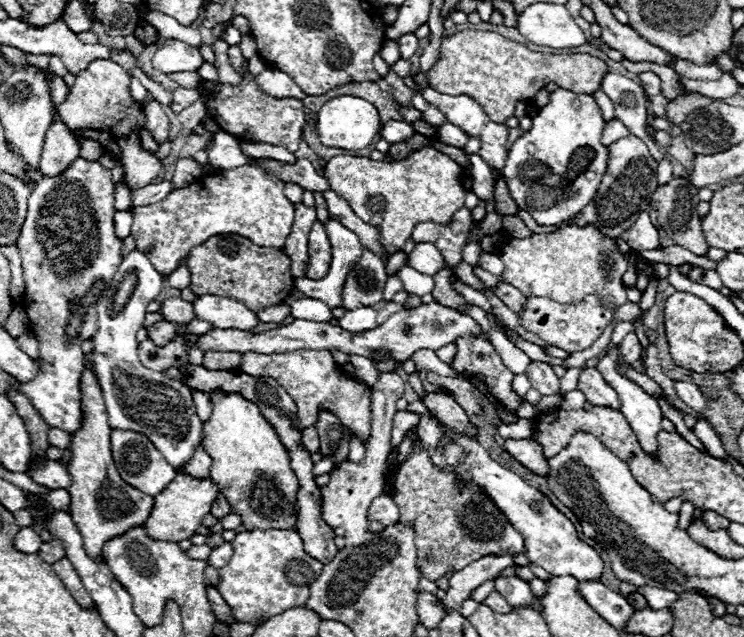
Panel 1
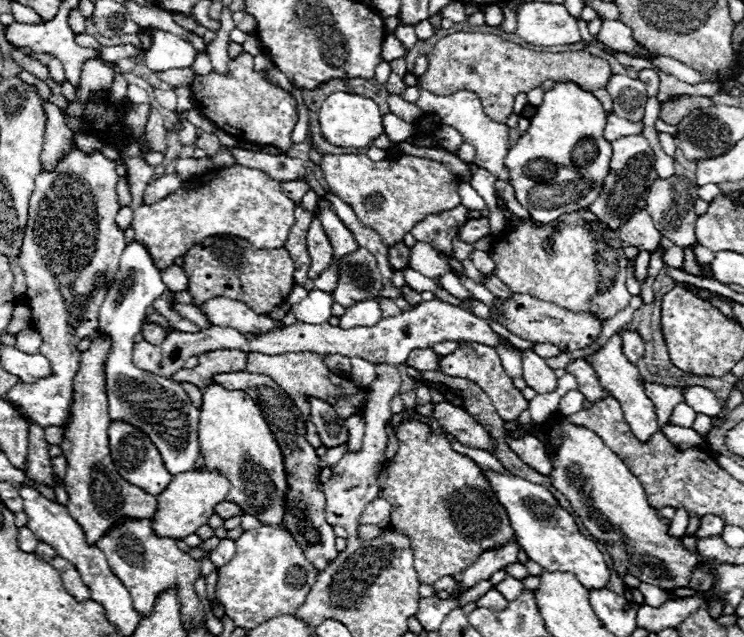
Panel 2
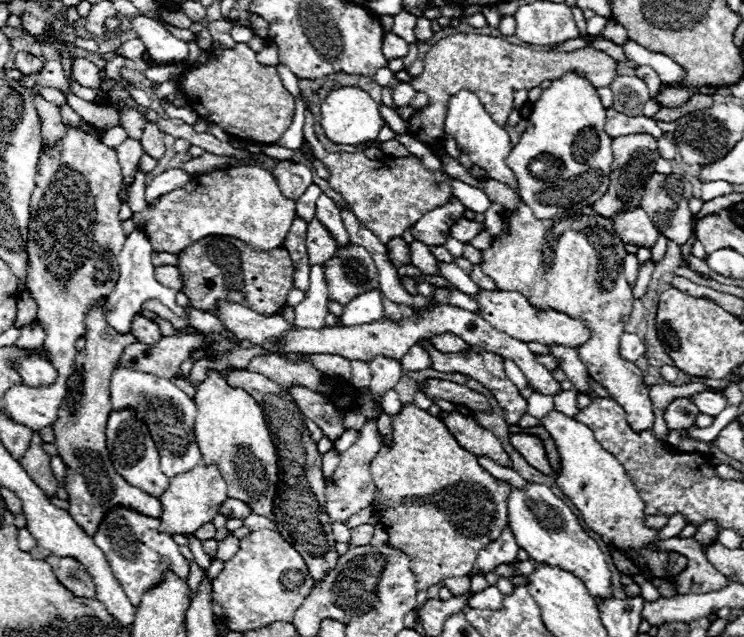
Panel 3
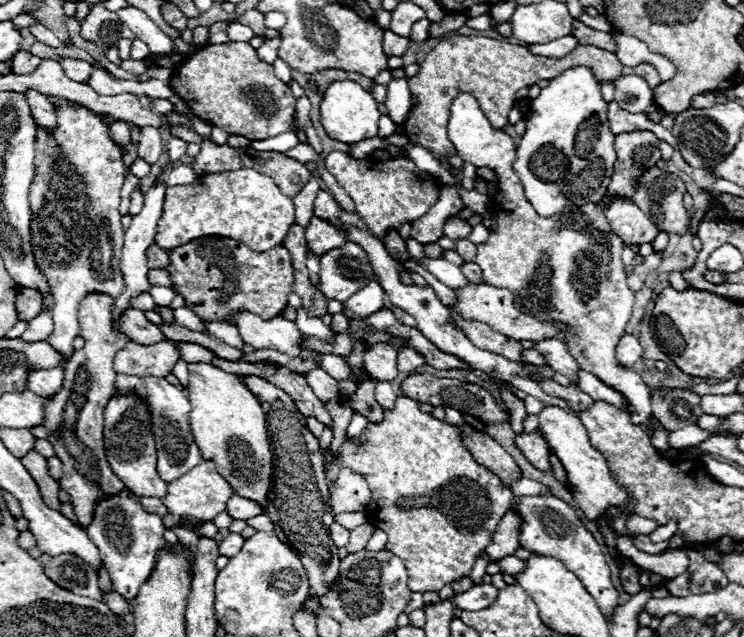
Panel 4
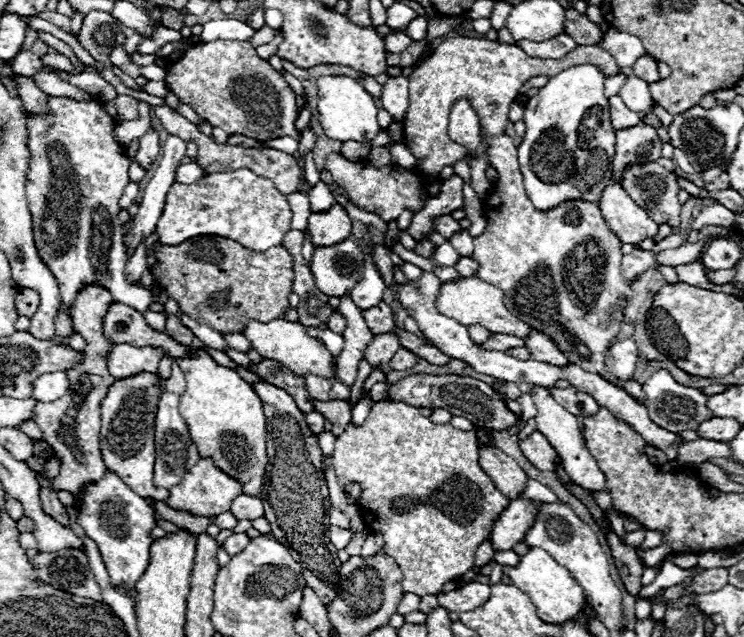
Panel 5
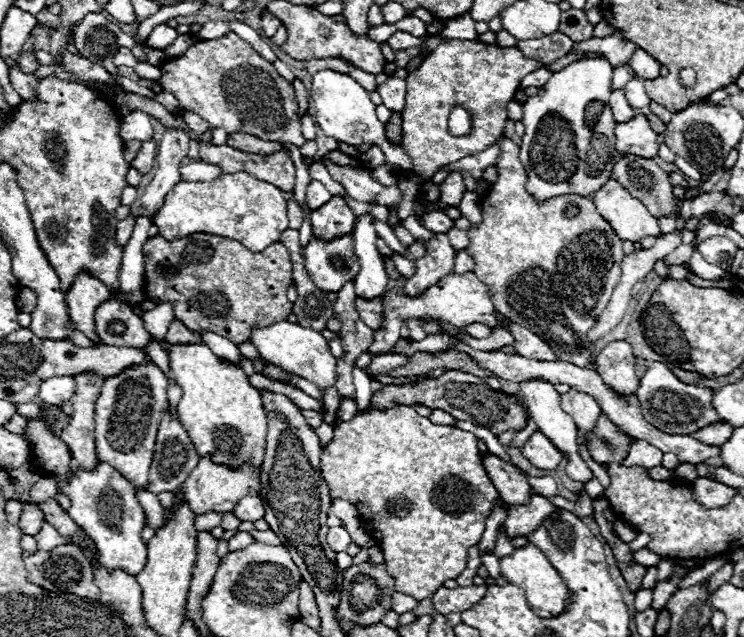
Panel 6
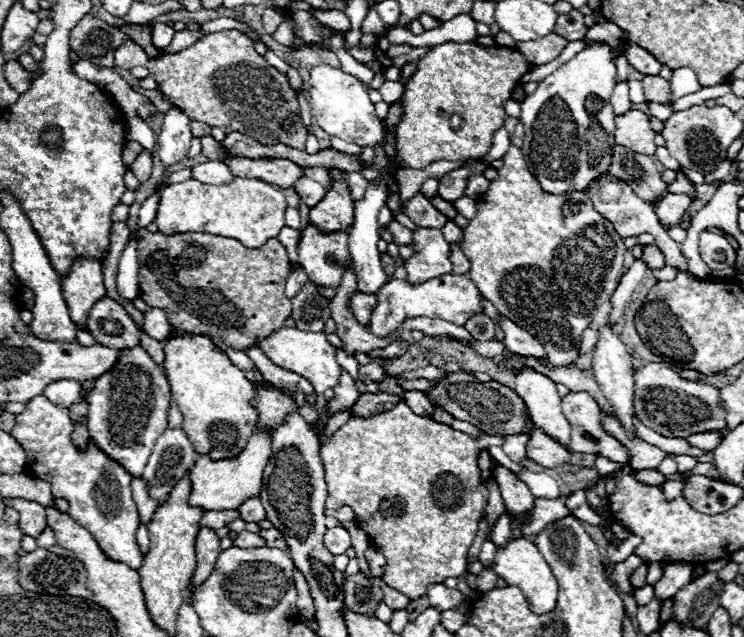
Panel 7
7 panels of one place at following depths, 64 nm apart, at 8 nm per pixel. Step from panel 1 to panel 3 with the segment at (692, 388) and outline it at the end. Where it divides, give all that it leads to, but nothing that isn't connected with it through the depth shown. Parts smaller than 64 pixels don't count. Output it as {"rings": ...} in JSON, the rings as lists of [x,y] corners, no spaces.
{"rings":[[[700,392],[700,394],[692,396],[692,400],[700,408],[700,412],[708,414],[708,416],[718,416],[728,406],[726,396],[724,394],[714,394],[714,392]]]}

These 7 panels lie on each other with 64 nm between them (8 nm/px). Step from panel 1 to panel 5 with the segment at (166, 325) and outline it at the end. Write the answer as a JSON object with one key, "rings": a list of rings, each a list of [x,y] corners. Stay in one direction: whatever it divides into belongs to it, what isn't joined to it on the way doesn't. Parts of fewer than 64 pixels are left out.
{"rings":[[[112,302],[104,320],[104,336],[114,344],[131,344],[133,346],[154,346],[164,348],[172,358],[184,356],[186,346],[176,344],[170,336],[160,334],[152,330],[146,322],[142,312],[136,312],[134,308],[128,308],[126,304]]]}

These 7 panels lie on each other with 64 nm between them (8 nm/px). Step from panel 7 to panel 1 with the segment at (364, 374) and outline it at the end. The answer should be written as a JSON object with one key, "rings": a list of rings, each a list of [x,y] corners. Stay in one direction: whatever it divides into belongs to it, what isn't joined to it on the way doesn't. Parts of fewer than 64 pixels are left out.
{"rings":[[[420,350],[420,352],[414,352],[412,354],[412,360],[416,364],[416,370],[428,370],[428,372],[436,372],[440,376],[448,376],[453,378],[462,378],[456,372],[452,372],[444,362],[438,360],[438,356],[434,354],[434,350]]]}

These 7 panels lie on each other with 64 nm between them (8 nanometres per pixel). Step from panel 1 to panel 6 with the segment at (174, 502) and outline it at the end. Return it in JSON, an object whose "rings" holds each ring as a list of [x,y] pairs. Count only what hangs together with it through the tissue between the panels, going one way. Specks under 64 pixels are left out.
{"rings":[[[208,456],[200,458],[198,466],[190,472],[188,480],[180,488],[184,494],[184,502],[190,506],[192,512],[196,512],[196,514],[232,512],[240,498],[250,496],[250,494],[258,494],[258,490],[260,490],[260,468],[254,468],[250,464],[242,464],[240,468],[232,470],[224,464],[214,464],[208,460],[210,460]]]}

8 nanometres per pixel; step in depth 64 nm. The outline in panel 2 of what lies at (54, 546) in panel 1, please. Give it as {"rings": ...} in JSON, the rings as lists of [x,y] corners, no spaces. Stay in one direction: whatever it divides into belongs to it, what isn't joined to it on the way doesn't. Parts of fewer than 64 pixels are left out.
{"rings":[[[40,542],[36,548],[35,555],[39,559],[49,563],[53,558],[58,556],[58,553],[49,544]]]}

